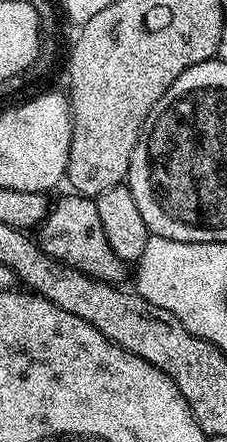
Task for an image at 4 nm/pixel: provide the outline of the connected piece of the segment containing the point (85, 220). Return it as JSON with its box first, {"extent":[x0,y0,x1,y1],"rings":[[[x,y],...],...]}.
{"extent":[37,193,125,284],"rings":[[[66,193],[59,200],[52,202],[47,216],[37,228],[39,248],[49,257],[59,259],[65,265],[77,269],[90,279],[99,279],[103,283],[118,284],[123,275],[125,264],[109,245],[101,229],[101,217],[97,213],[94,198],[87,198],[76,193]]]}

